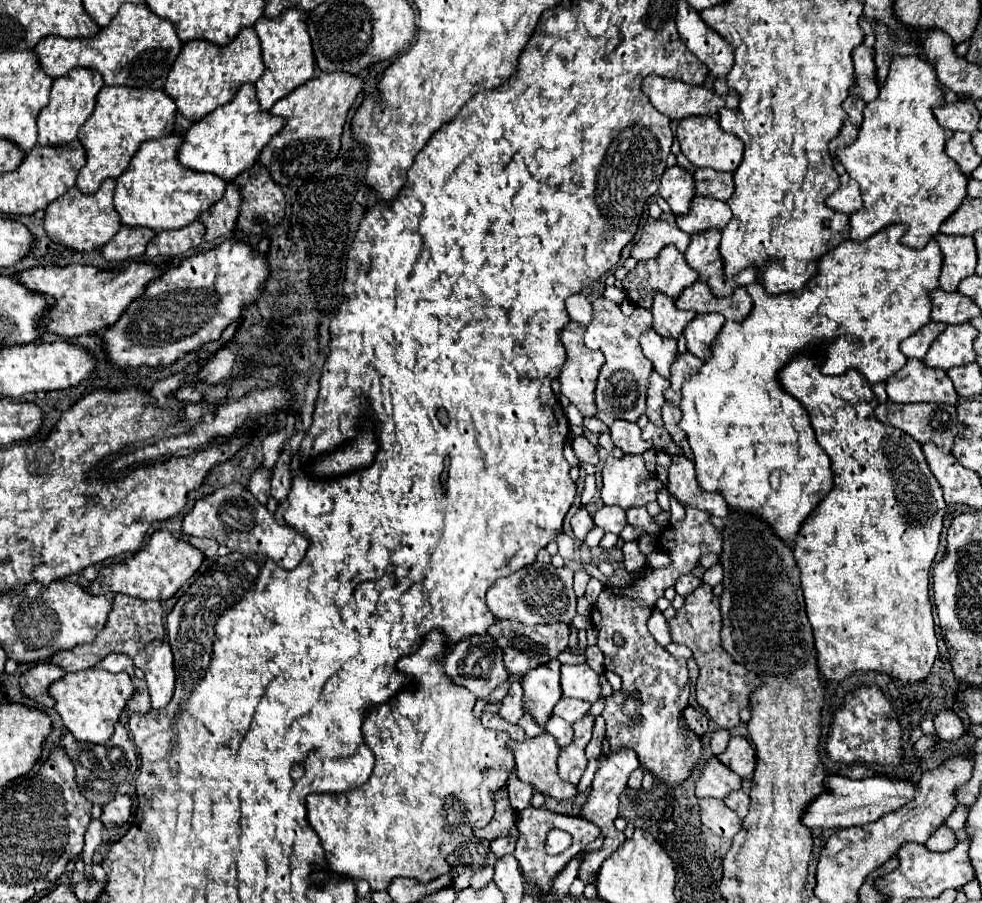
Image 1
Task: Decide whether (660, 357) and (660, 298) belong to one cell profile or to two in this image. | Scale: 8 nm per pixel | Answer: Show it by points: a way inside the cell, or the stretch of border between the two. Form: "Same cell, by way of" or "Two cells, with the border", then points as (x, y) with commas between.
Two cells, with the border (652, 328), (659, 335), (663, 335), (663, 337), (673, 337), (673, 339), (677, 340)

